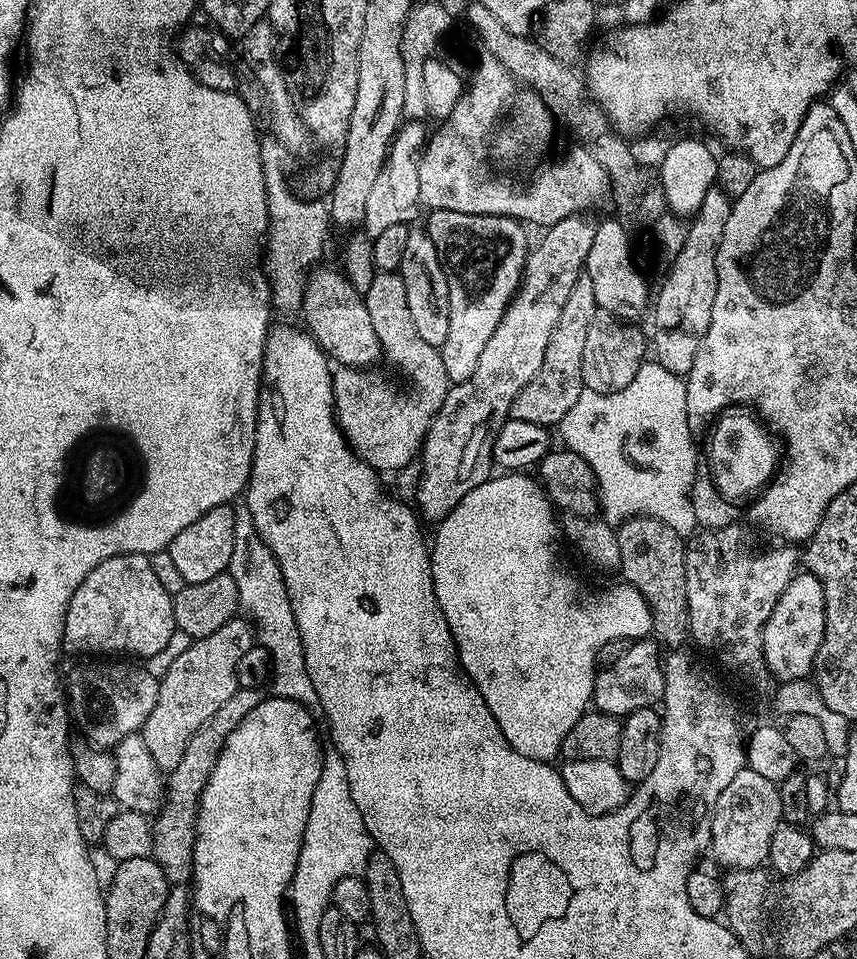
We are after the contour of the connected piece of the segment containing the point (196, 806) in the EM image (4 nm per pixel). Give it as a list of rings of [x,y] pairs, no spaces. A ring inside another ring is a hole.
[[[239,689],[225,702],[211,718],[190,738],[178,766],[166,776],[166,795],[160,811],[152,820],[152,859],[162,866],[164,879],[172,886],[184,886],[191,881],[192,863],[194,862],[194,842],[196,841],[196,815],[200,809],[202,790],[206,790],[206,782],[214,770],[214,762],[230,734],[234,734],[234,726],[258,706],[262,696],[257,689]]]

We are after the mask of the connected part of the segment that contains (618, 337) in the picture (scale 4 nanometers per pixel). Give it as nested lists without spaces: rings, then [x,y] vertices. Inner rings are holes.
[[[599,310],[594,314],[594,318],[590,318],[586,346],[582,349],[582,378],[587,391],[614,394],[618,390],[626,390],[626,386],[634,382],[634,374],[638,374],[645,359],[644,348],[646,352],[645,333],[643,336],[636,326],[635,323]]]

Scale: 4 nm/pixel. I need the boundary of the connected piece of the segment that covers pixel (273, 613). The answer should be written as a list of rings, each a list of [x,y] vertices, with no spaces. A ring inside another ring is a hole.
[[[244,506],[236,508],[234,554],[230,554],[227,573],[233,576],[238,588],[239,607],[248,611],[247,619],[256,627],[255,641],[271,656],[271,695],[293,700],[309,710],[319,709],[320,699],[314,690],[314,682],[310,682],[310,674],[306,674],[302,638],[298,634],[294,610],[288,601],[280,564],[266,542],[262,542],[248,509]]]

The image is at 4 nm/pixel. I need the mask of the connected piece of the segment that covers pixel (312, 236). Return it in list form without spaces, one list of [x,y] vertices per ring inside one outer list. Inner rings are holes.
[[[268,134],[260,141],[260,157],[266,178],[266,202],[268,203],[268,231],[266,251],[262,256],[264,275],[272,291],[272,307],[277,313],[299,313],[303,306],[308,274],[316,259],[324,252],[324,239],[330,229],[330,208],[323,199],[296,196],[296,192],[284,180],[276,180],[284,168],[286,149],[275,136]]]

